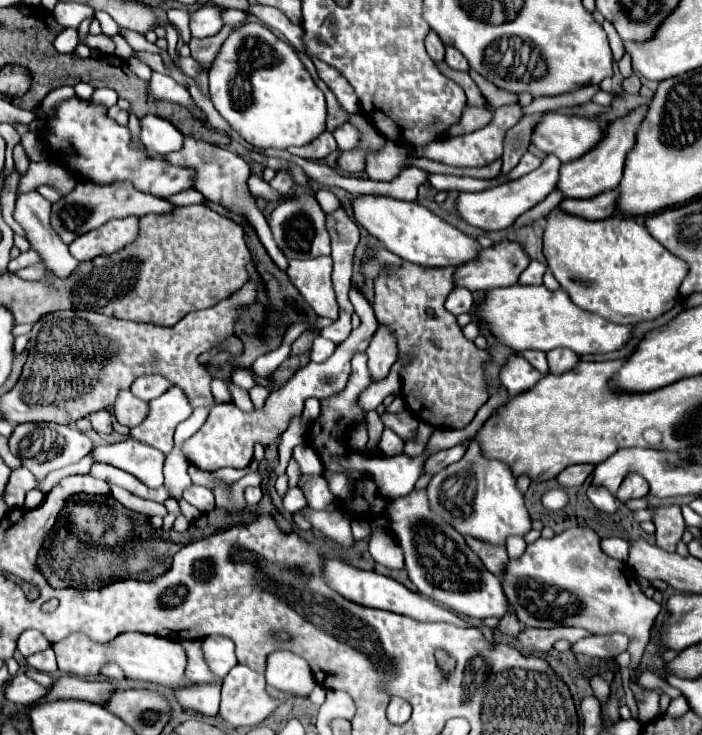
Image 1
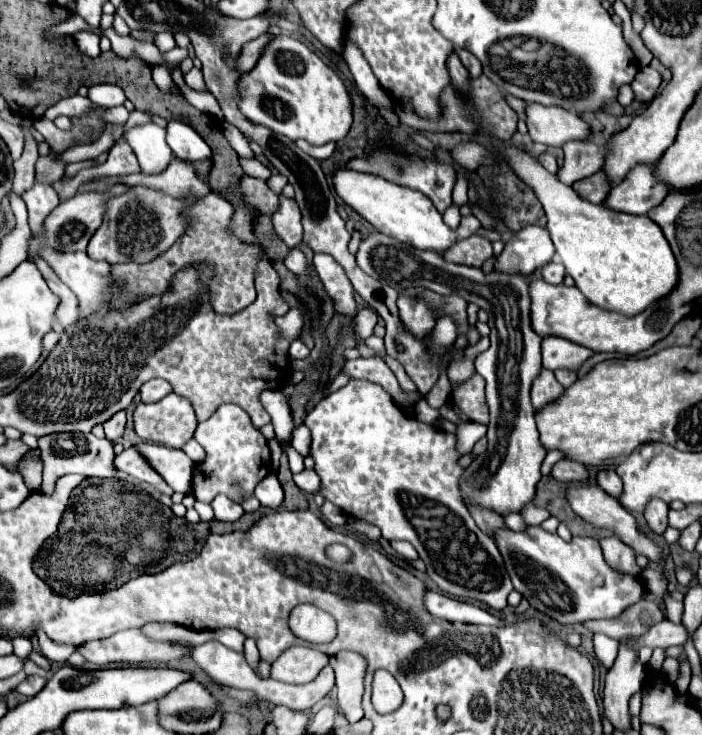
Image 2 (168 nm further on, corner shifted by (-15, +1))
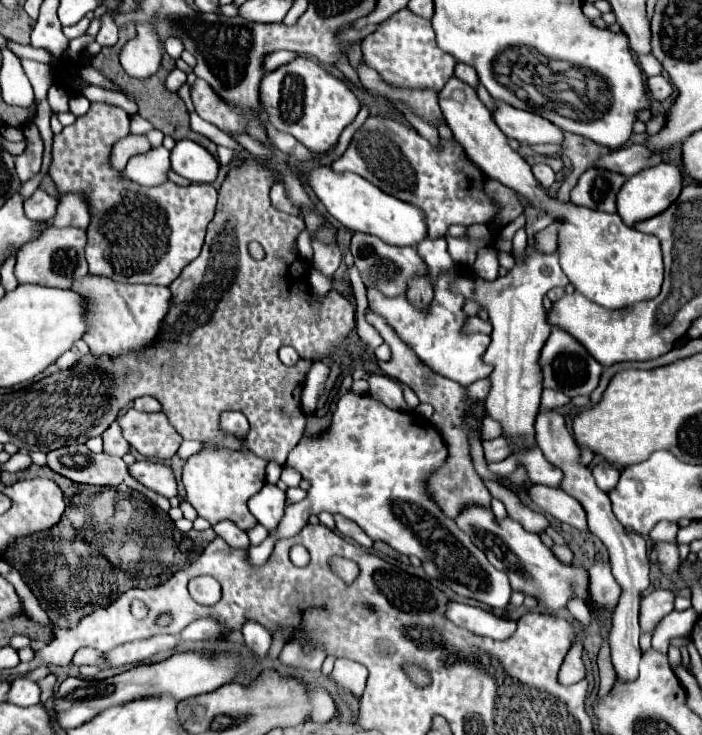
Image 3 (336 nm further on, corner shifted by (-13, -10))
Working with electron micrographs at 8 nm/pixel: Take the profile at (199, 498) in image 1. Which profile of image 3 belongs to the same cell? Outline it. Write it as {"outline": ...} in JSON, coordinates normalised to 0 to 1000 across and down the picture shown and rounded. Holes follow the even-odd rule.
{"outline":[[[325,706],[308,712],[302,720],[308,722],[311,731],[316,731],[316,733],[319,733],[325,741],[330,741],[330,744],[348,744],[348,747],[356,744],[356,736],[353,736],[350,722],[345,722],[336,712],[328,712]]]}

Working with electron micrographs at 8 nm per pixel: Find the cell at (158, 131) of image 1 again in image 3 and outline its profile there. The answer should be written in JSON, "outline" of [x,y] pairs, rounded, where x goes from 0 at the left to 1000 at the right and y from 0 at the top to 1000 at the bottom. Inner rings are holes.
{"outline":[[[259,189],[245,203],[245,230],[276,246],[276,249],[302,249],[311,238],[311,219],[282,195]]]}

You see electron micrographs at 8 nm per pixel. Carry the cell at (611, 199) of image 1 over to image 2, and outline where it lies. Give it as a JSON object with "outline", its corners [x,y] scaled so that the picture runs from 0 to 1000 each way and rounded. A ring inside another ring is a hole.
{"outline":[[[906,223],[886,248],[872,253],[860,278],[892,291],[920,291],[943,278],[954,259],[949,248],[932,239],[932,231],[934,223]]]}

